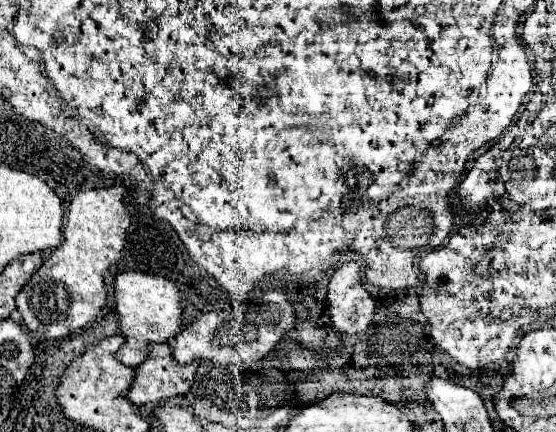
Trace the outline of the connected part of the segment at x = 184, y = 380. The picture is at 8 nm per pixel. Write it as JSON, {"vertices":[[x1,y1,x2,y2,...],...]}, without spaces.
{"vertices":[[149,344,147,348,147,360,143,364,139,364,135,368,135,378,133,384,127,390,127,398,137,404,143,406,143,400,163,400,163,398,173,398,173,396,181,396,187,394,189,388,193,386,193,376,197,372,201,362,191,362,191,364,177,364,171,356,171,348,169,344]]}

